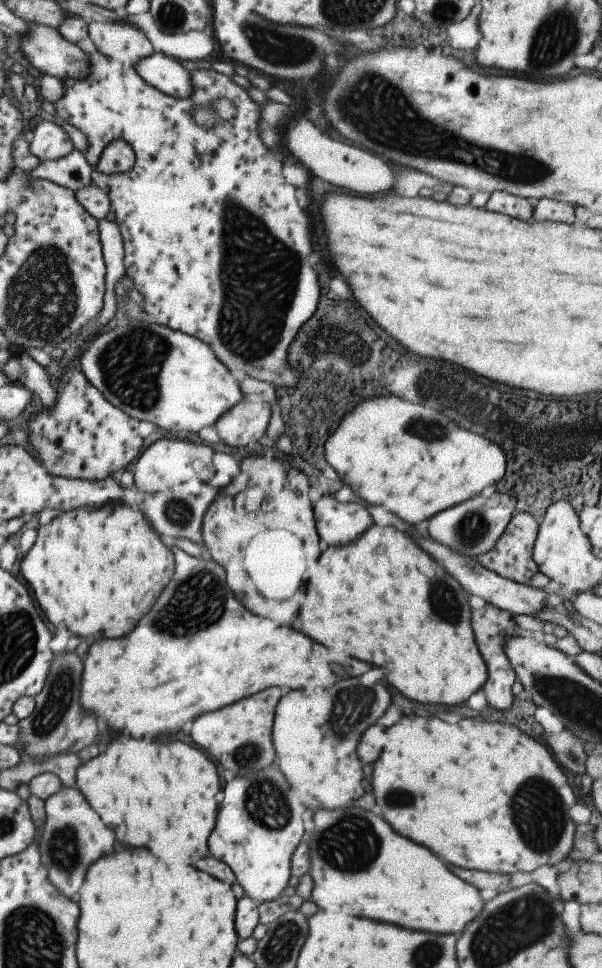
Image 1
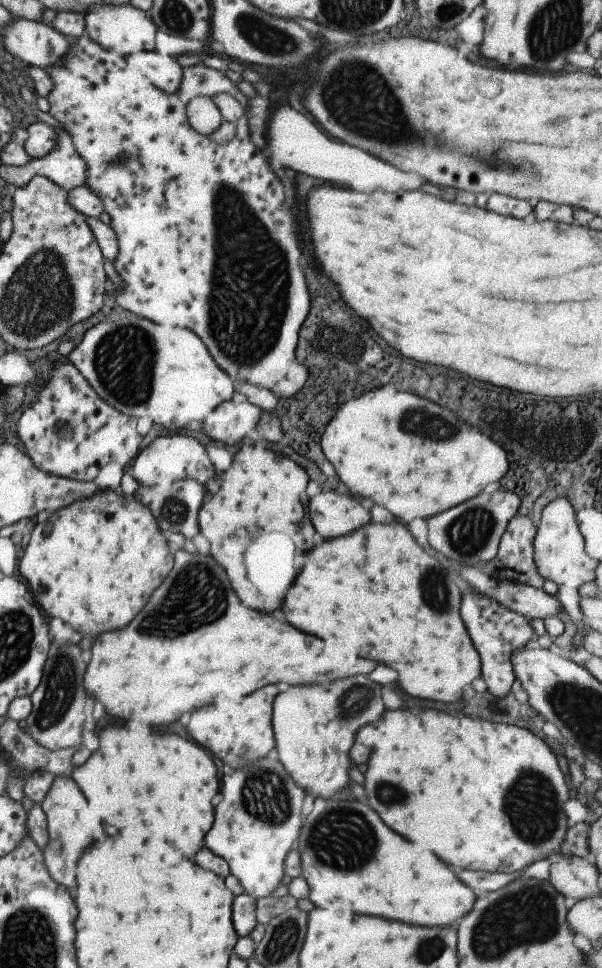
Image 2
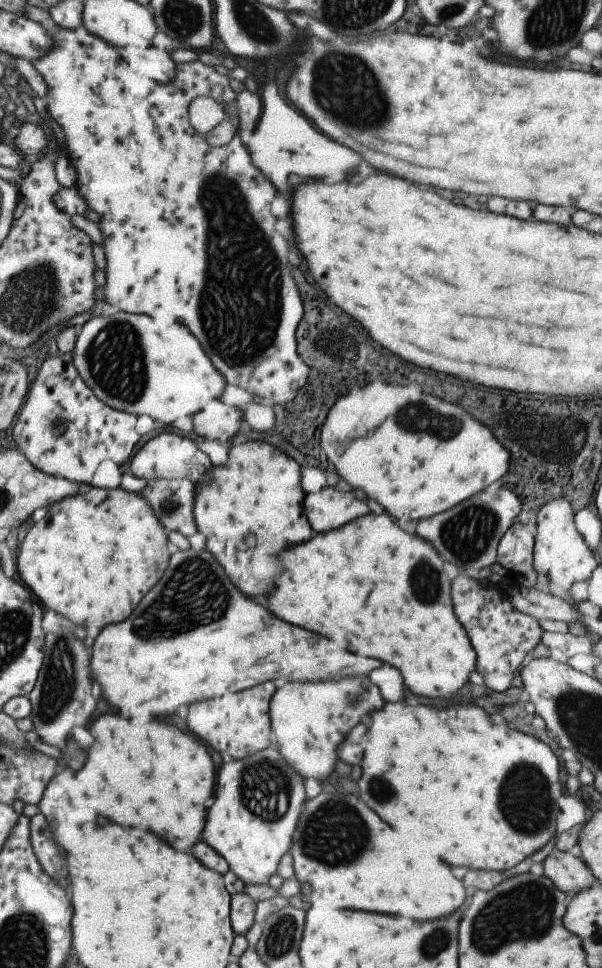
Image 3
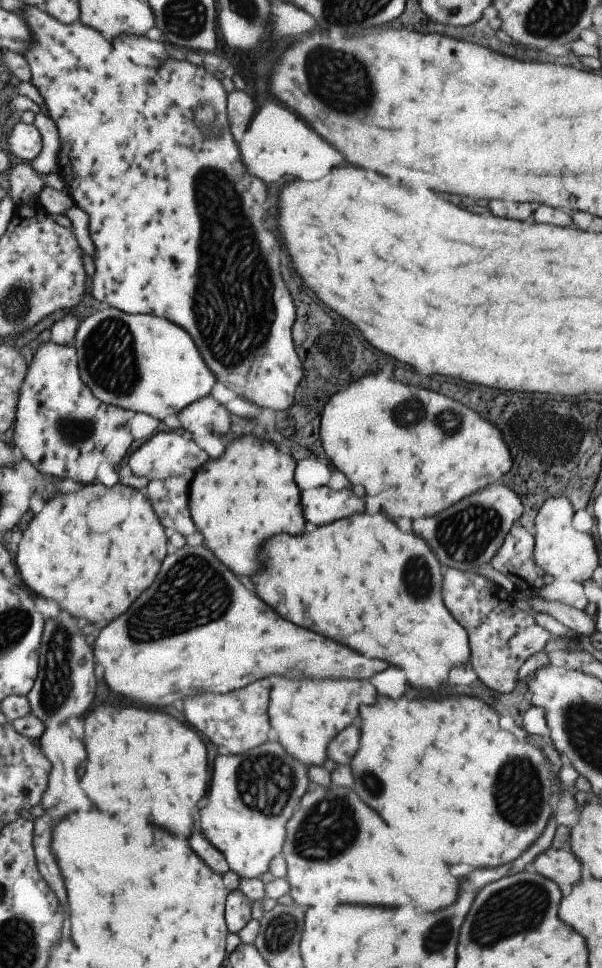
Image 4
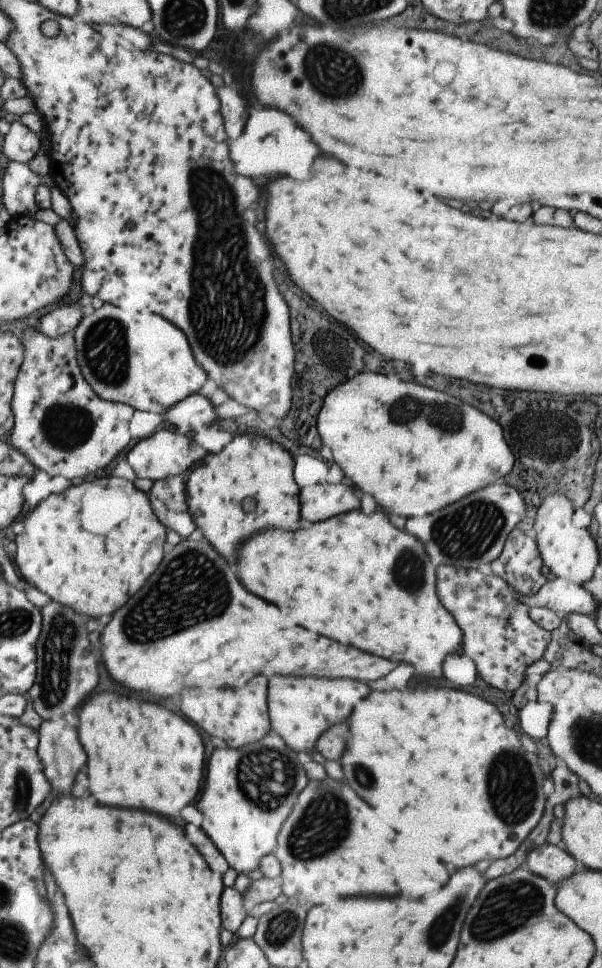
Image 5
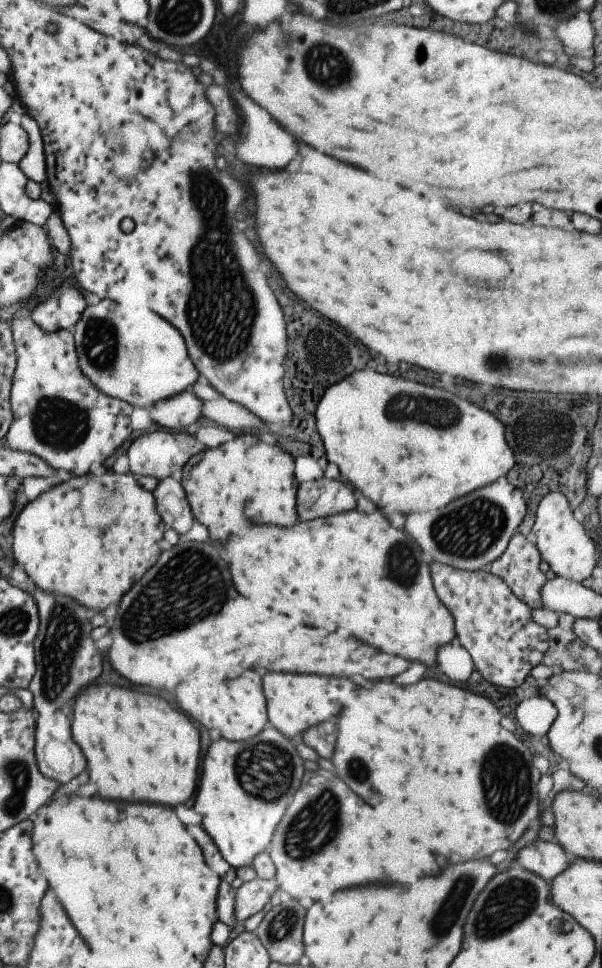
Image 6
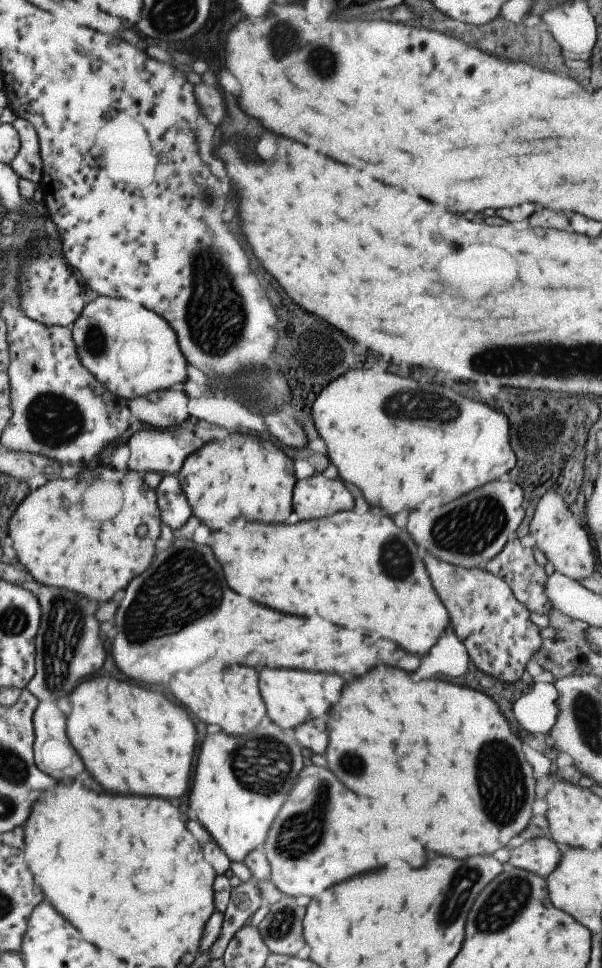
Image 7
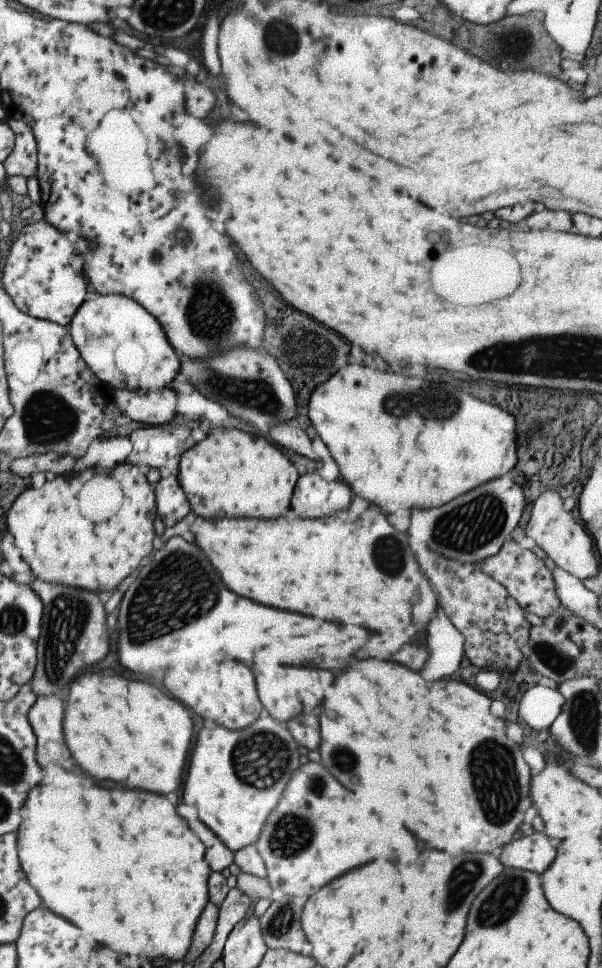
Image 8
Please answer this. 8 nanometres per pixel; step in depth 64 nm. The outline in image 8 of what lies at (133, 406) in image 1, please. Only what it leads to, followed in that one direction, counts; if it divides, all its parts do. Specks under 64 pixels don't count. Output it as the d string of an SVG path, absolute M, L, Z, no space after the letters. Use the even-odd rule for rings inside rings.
M97 294L92 300L84 300L68 324L68 330L82 360L104 384L116 390L126 388L126 390L148 392L148 390L164 388L170 386L176 374L180 372L180 358L174 352L172 344L168 342L168 336L160 326L160 322L152 314L148 314L146 308L142 308L140 304L125 296Z

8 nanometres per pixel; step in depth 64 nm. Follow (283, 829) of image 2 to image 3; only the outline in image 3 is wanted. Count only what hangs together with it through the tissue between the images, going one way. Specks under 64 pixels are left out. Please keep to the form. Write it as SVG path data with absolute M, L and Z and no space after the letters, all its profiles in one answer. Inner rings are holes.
M268 746L250 758L228 762L218 772L218 784L214 794L214 804L208 810L208 824L204 828L204 842L214 848L226 860L236 877L244 884L252 886L268 885L270 878L277 874L280 860L291 850L294 830L306 802L302 778L280 758L280 750ZM264 766L264 768L262 768ZM254 772L262 772L260 780L254 780Z

